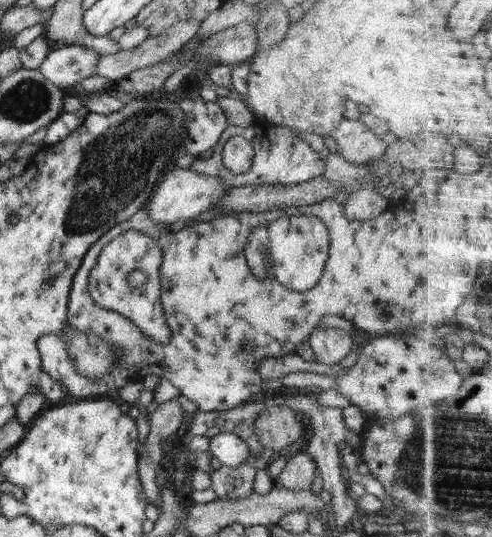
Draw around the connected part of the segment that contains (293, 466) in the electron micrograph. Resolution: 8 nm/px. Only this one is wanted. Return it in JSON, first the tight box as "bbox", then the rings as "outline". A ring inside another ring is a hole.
{"bbox":[276,451,318,491],"outline":[[[304,451],[292,452],[290,459],[276,478],[276,485],[289,491],[309,489],[318,475],[318,467]]]}

